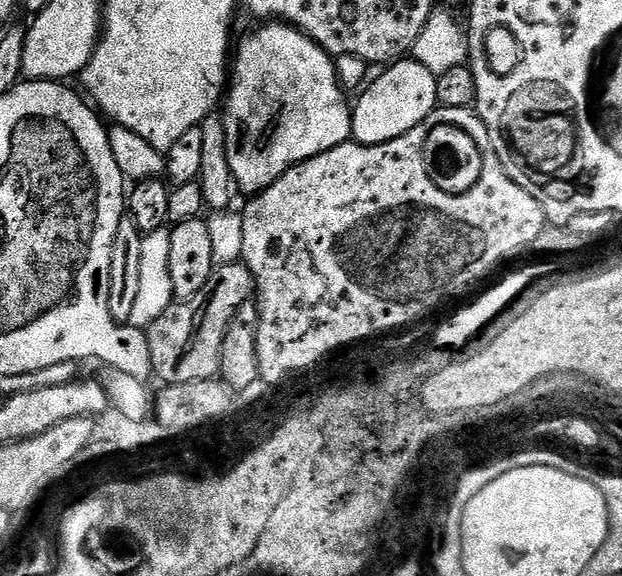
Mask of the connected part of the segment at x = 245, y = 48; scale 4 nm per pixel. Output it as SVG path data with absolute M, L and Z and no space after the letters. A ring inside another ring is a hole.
M288 22L262 24L265 24L262 28L257 28L250 36L243 37L238 48L236 45L235 59L231 64L231 83L224 101L225 108L223 104L227 166L231 170L232 183L236 187L238 184L243 191L249 192L248 194L260 192L269 183L276 181L292 164L298 164L346 143L353 134L351 104L350 101L345 101L346 93L337 75L334 57L300 28Z

